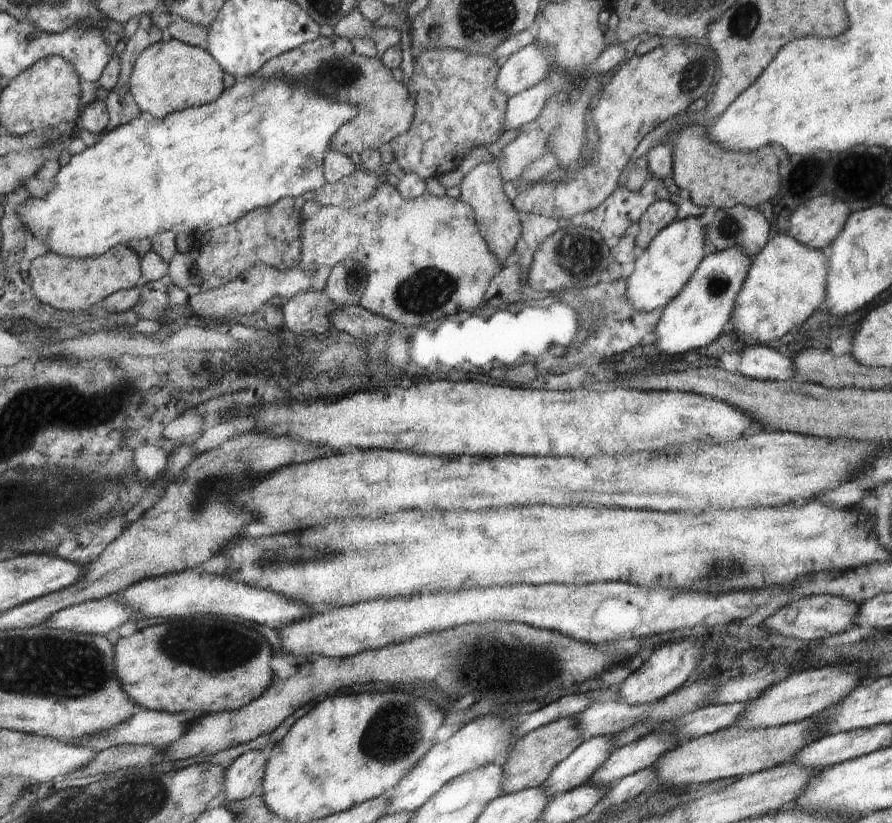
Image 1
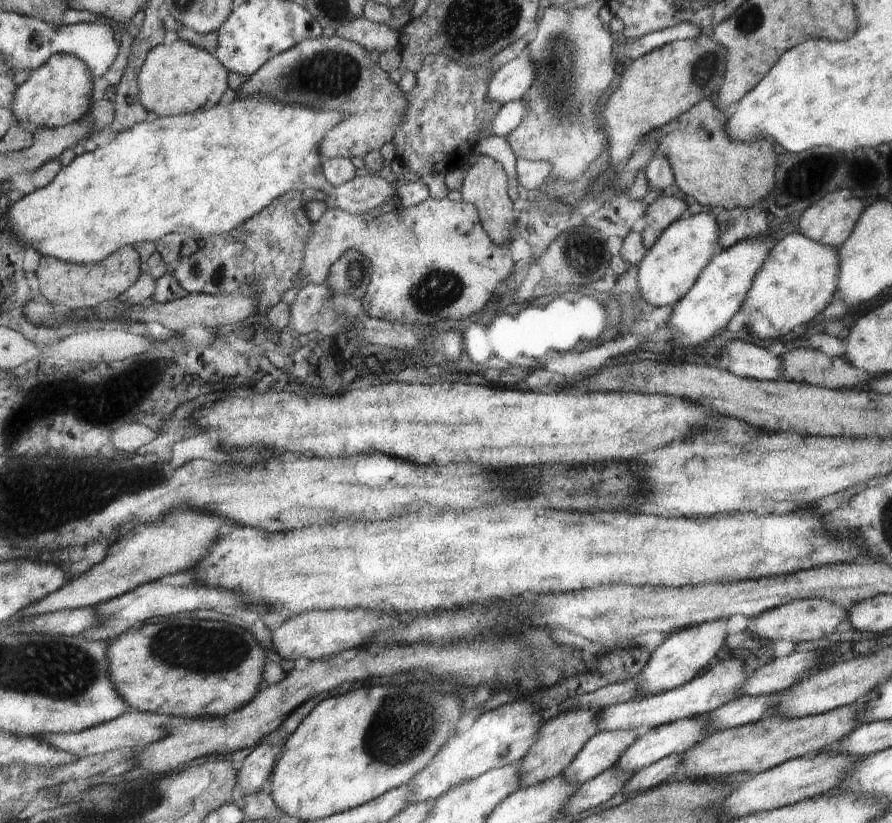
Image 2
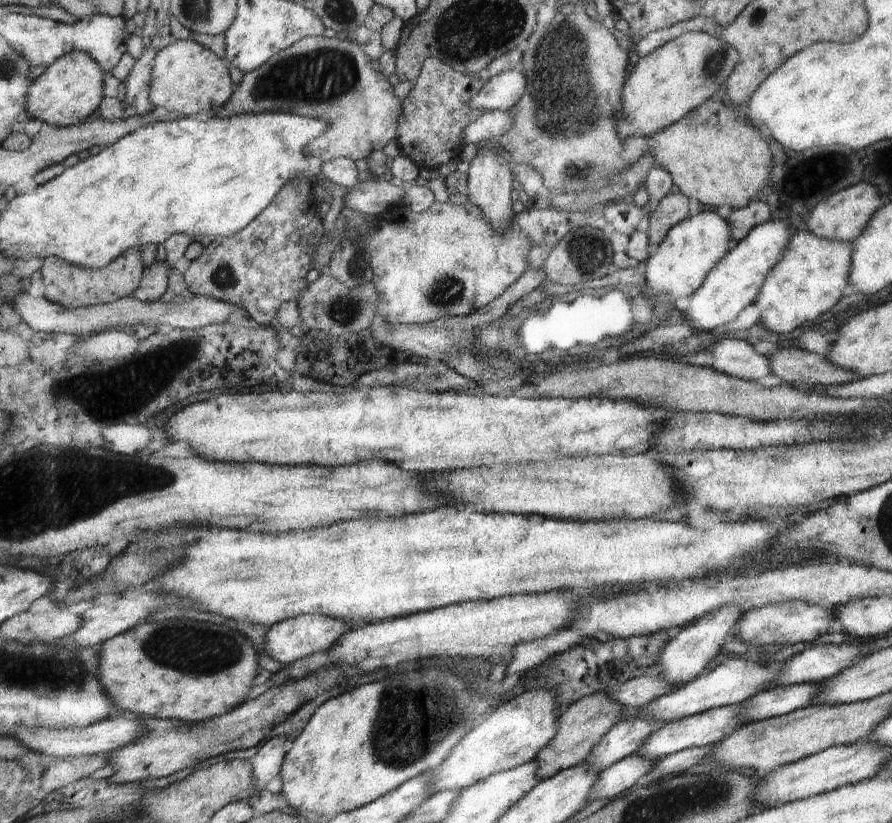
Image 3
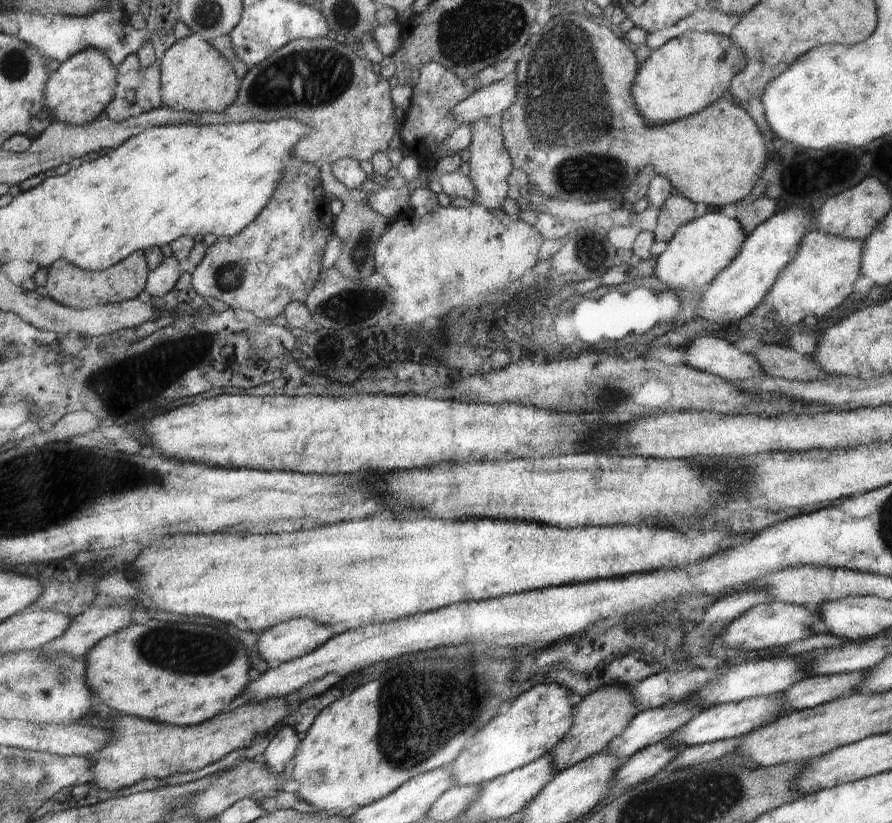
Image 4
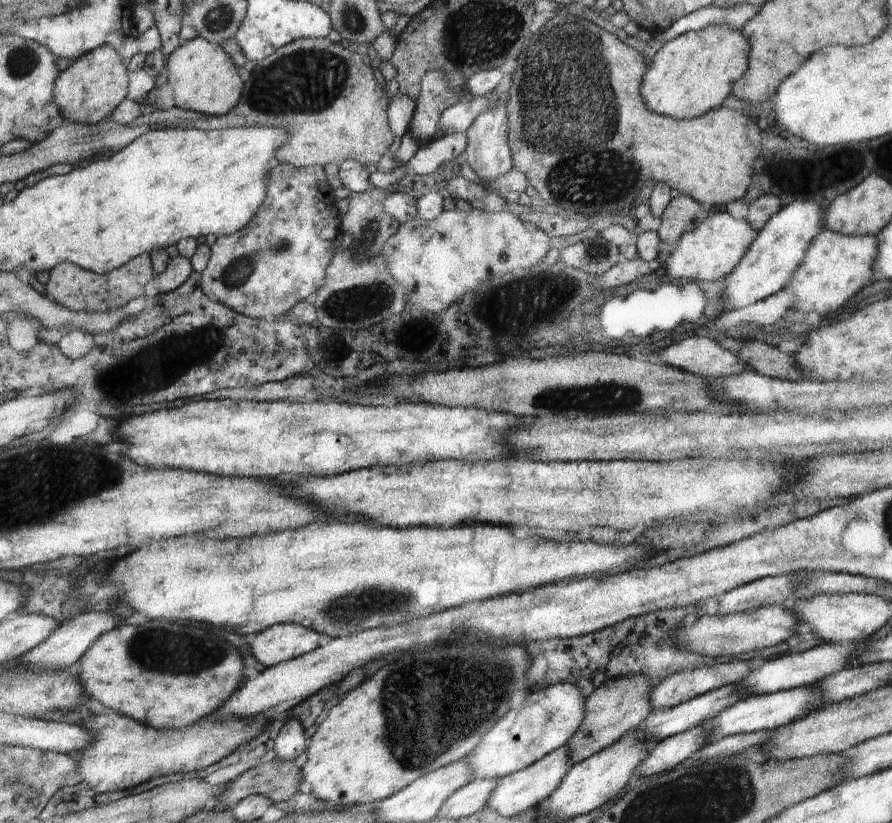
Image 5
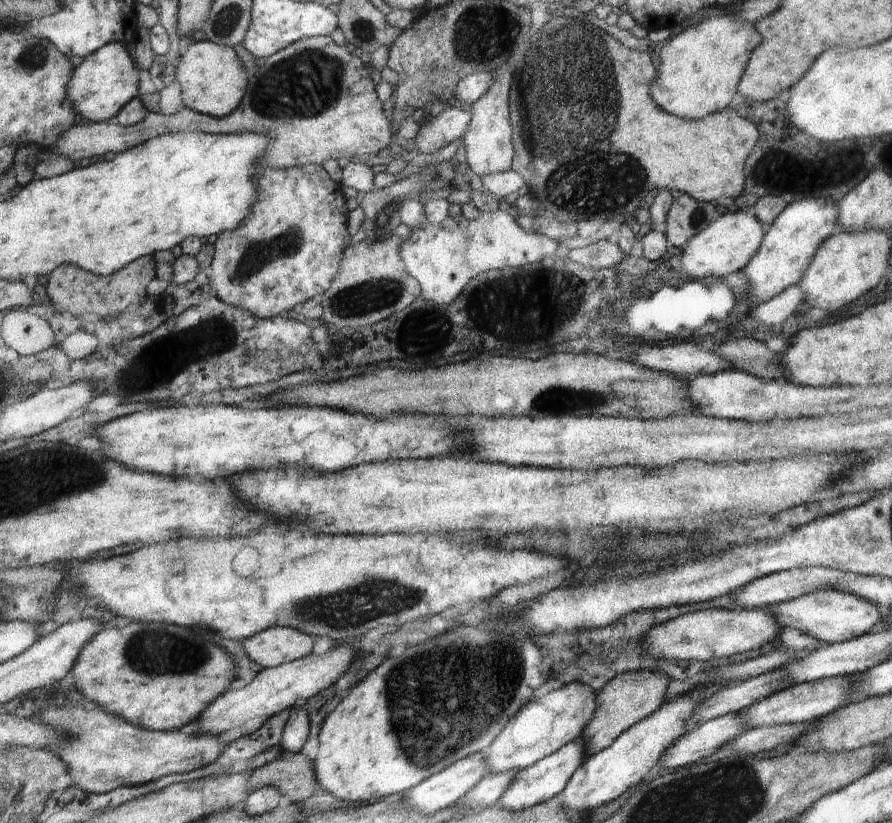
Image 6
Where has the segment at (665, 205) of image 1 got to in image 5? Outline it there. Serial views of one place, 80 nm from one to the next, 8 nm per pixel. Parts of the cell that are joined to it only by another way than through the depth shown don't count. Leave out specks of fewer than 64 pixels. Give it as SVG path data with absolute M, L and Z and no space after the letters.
M682 193L678 198L671 198L661 216L662 224L657 233L664 244L676 249L683 234L698 228L711 214L699 201Z

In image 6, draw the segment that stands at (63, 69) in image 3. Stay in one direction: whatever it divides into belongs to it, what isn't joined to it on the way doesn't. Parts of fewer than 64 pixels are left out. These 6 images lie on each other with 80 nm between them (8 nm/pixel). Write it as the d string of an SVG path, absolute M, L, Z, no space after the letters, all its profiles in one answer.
M121 42L108 43L88 55L80 66L74 68L68 88L68 96L75 111L90 123L110 121L110 118L118 115L136 94L138 94L138 68L134 58Z

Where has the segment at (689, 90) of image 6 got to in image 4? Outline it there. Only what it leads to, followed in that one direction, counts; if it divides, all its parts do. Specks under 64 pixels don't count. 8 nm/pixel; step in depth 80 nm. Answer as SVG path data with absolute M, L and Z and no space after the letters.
M686 31L651 52L643 68L637 73L632 88L633 97L640 112L646 112L648 116L656 118L658 123L684 120L716 103L718 98L728 90L730 80L734 80L740 72L744 72L747 64L747 56L729 36L720 33Z

